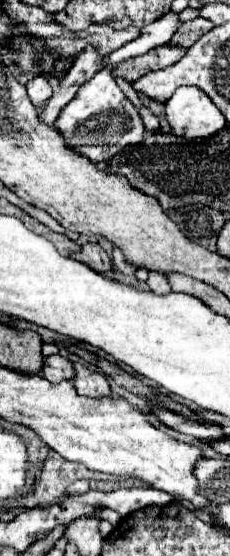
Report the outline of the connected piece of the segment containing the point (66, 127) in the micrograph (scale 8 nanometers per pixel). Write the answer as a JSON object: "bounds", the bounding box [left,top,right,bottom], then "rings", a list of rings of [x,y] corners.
{"bounds":[54,73,146,163],"rings":[[[98,73],[86,85],[82,85],[76,97],[60,111],[54,127],[66,137],[70,147],[94,163],[106,161],[128,145],[140,143],[146,133],[138,107],[134,107],[132,101],[116,85],[116,81],[112,81],[110,73]]]}

